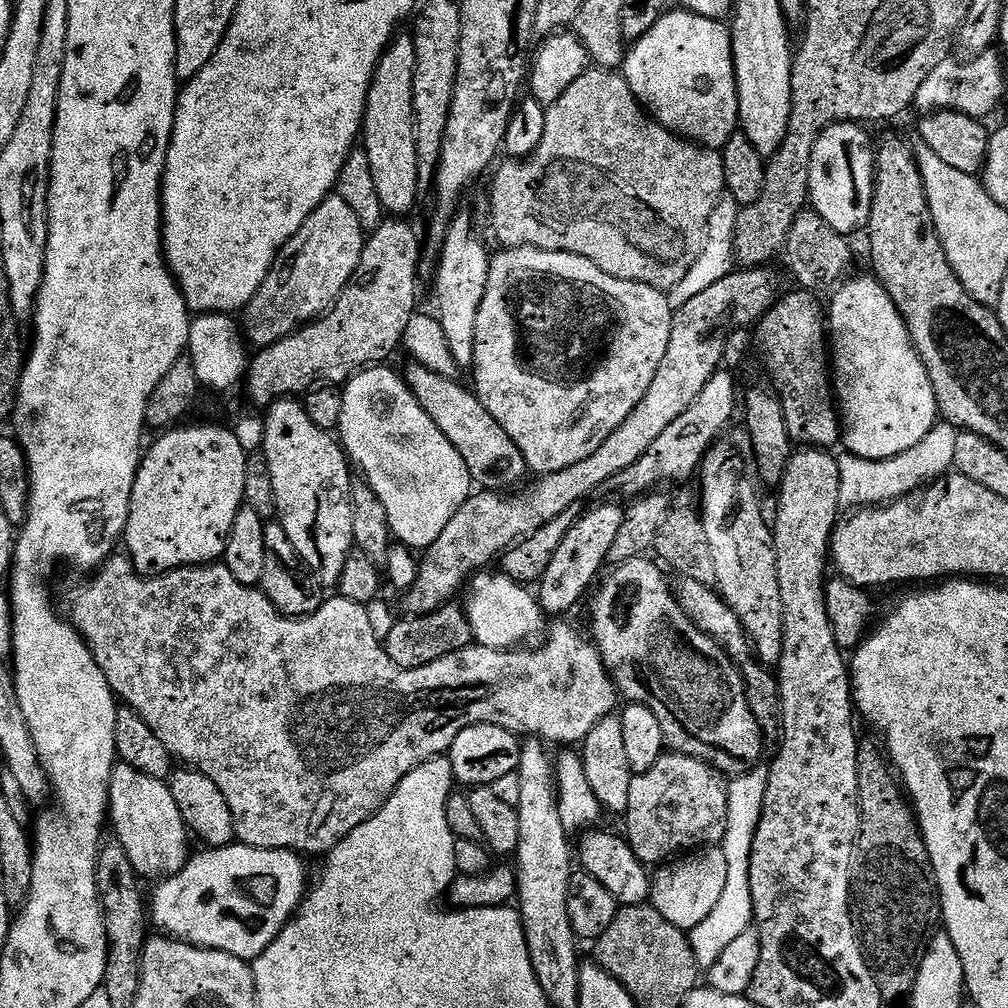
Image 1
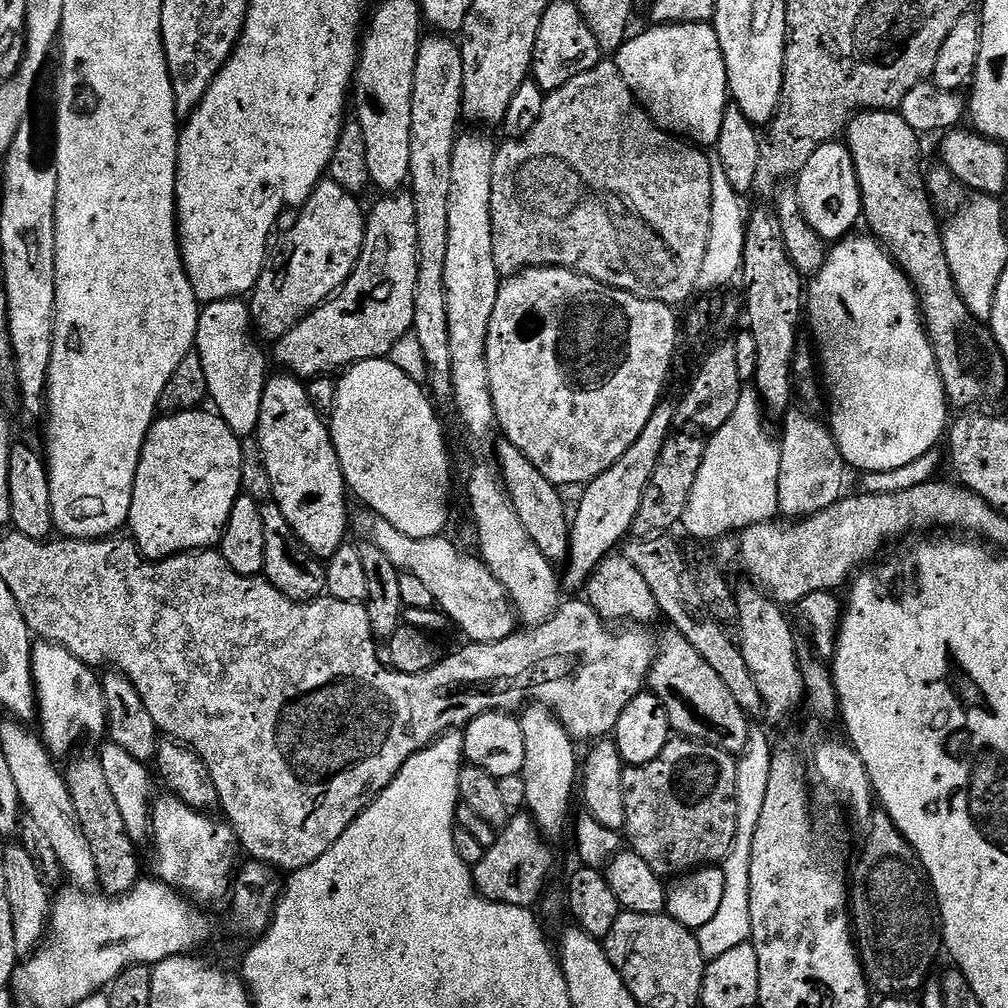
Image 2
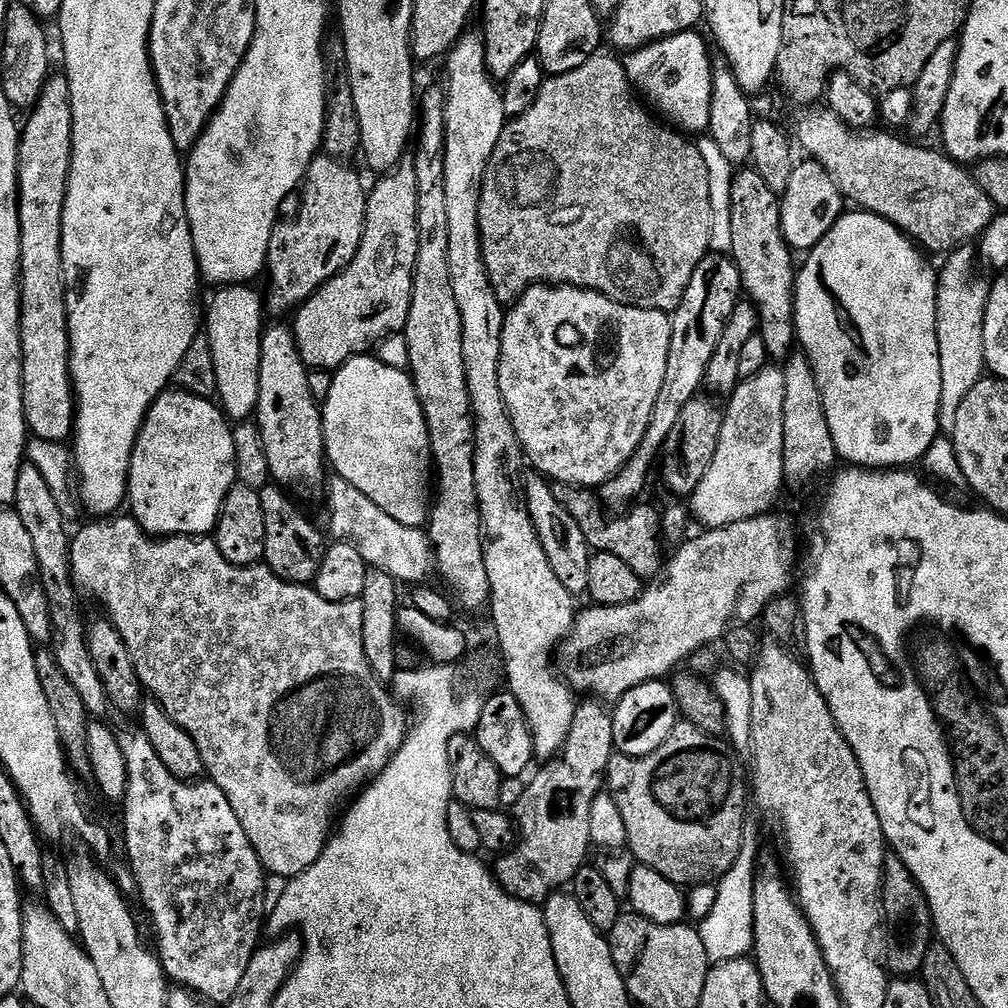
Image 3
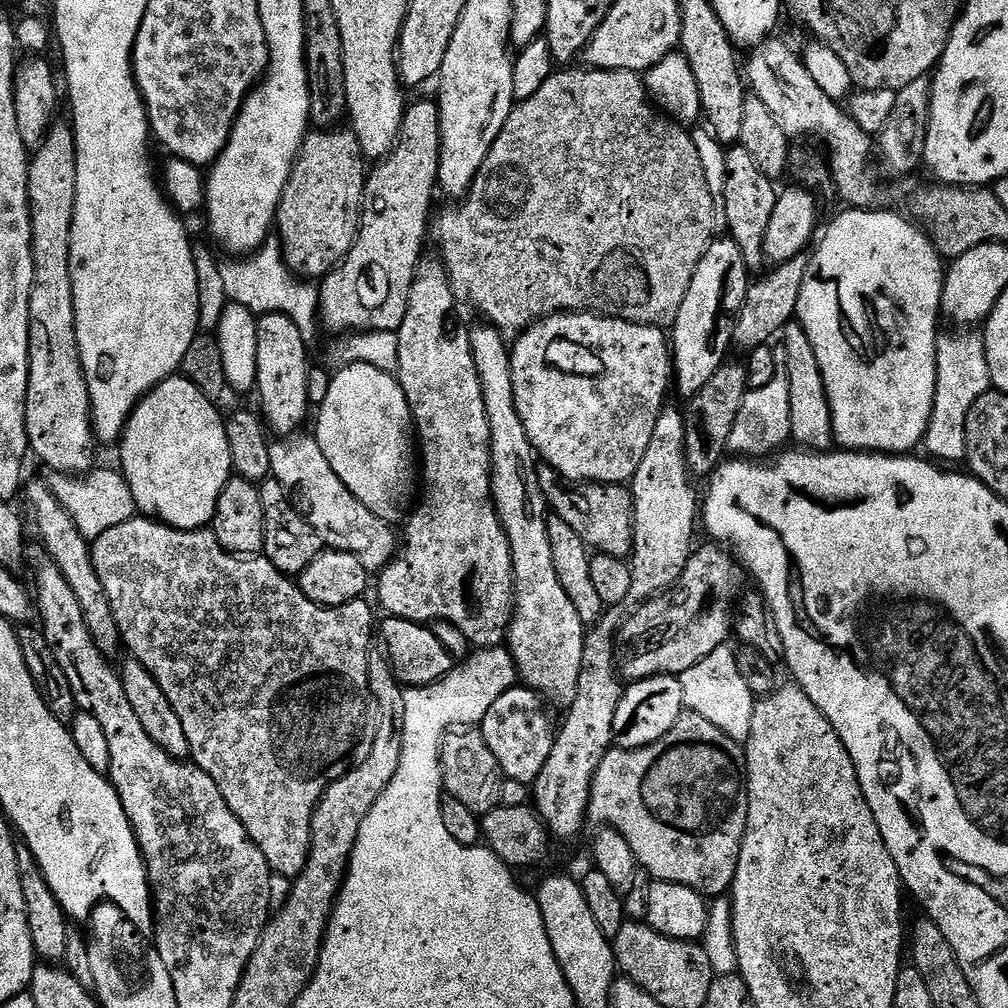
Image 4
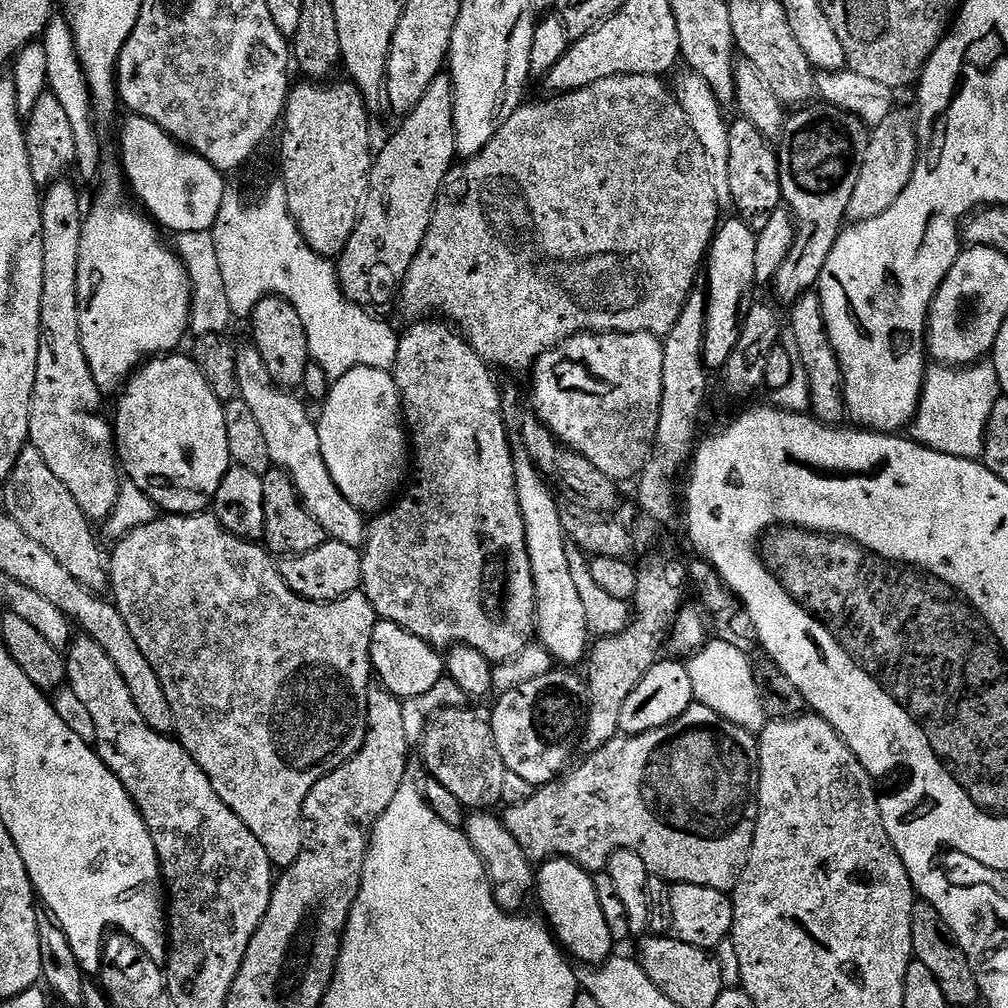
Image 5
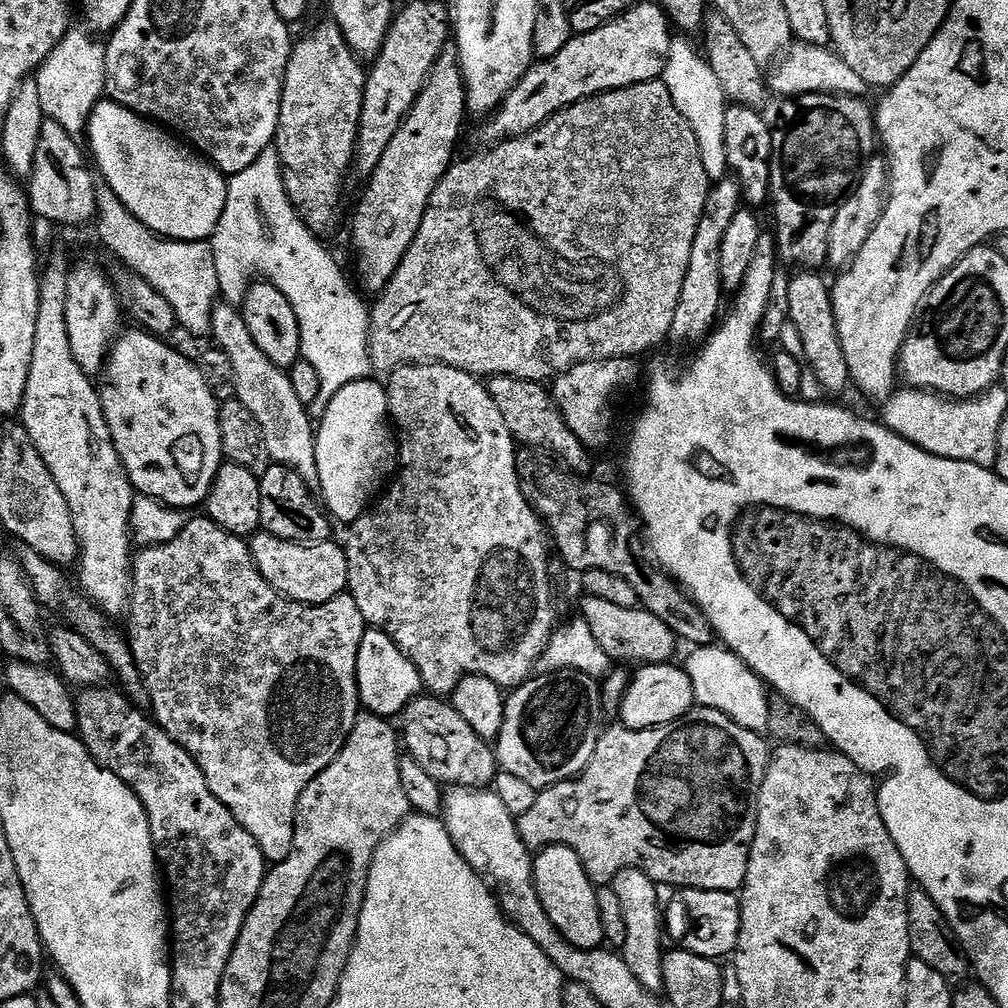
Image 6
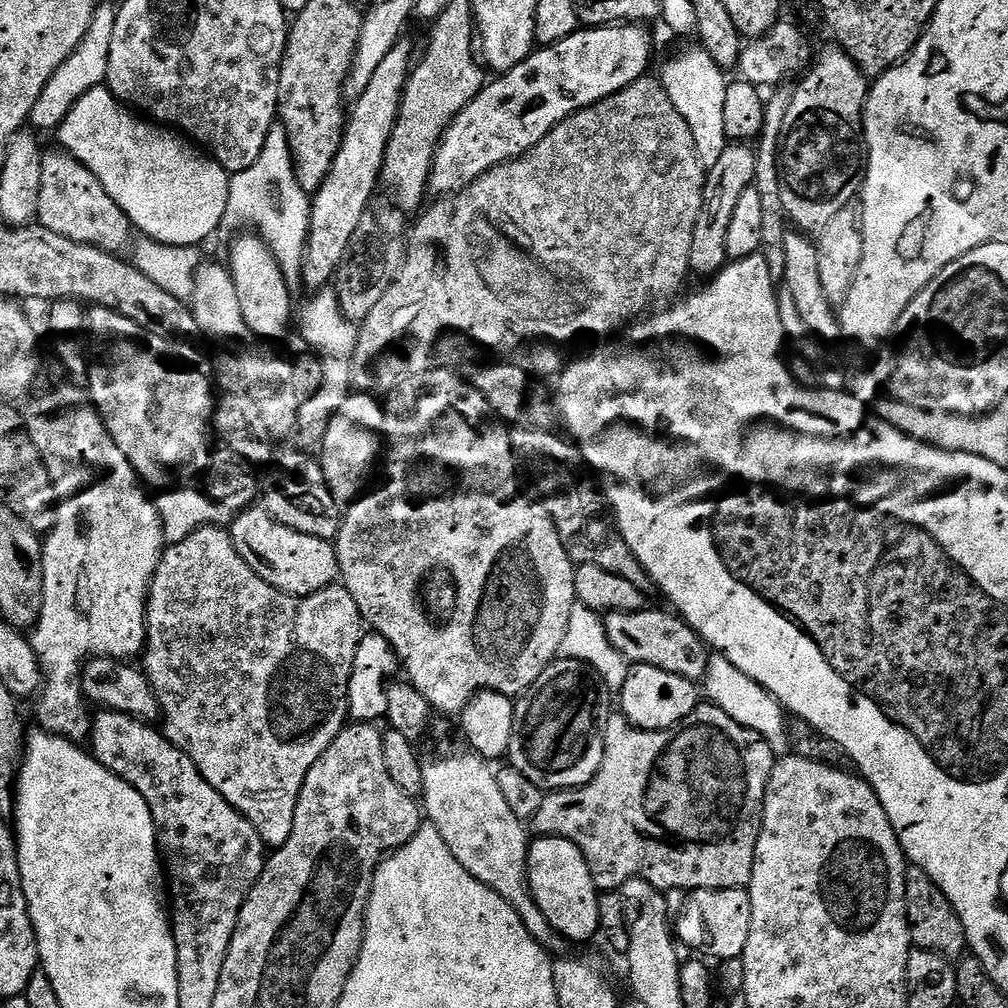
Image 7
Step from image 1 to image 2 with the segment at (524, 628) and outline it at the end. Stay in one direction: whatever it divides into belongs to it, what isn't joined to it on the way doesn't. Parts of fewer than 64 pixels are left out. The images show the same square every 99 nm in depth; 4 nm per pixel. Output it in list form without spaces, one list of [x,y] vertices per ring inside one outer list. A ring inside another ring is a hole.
[[[361,510],[354,516],[354,528],[364,535],[367,543],[378,546],[390,562],[401,572],[414,574],[434,594],[435,607],[448,617],[468,635],[467,639],[474,644],[498,642],[511,636],[518,628],[518,613],[512,607],[512,600],[498,578],[485,566],[484,561],[475,555],[463,556],[450,541],[447,535],[441,534],[434,538],[410,538],[410,534],[402,534],[402,530],[394,530],[386,518],[376,512]]]

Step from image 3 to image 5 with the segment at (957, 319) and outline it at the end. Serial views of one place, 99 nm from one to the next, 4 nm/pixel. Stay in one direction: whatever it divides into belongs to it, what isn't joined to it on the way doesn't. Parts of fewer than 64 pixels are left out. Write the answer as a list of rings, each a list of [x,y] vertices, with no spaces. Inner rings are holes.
[[[991,366],[929,367],[924,377],[924,390],[920,393],[920,407],[916,409],[915,439],[935,452],[976,460],[982,452],[984,425],[1001,396],[996,371]]]

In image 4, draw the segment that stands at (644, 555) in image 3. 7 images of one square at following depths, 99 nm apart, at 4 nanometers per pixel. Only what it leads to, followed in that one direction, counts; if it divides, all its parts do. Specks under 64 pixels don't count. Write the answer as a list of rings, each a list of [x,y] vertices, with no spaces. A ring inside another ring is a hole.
[[[541,463],[536,469],[538,486],[542,486],[544,503],[551,515],[562,518],[566,526],[574,529],[574,534],[582,538],[593,553],[601,556],[632,555],[632,527],[634,526],[634,506],[631,491],[623,484],[590,484],[587,482],[568,482],[558,470],[549,464]]]

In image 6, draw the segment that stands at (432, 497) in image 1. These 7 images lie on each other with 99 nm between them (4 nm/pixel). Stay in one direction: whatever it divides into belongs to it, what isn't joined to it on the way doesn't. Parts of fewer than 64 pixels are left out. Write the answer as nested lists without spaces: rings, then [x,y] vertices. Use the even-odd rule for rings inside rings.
[[[372,379],[350,381],[338,389],[319,417],[316,428],[316,461],[320,479],[318,492],[331,519],[336,522],[341,520],[344,526],[352,525],[363,512],[368,511],[374,497],[385,487],[386,481],[398,468],[398,440],[390,423],[388,393],[381,381],[379,384]]]

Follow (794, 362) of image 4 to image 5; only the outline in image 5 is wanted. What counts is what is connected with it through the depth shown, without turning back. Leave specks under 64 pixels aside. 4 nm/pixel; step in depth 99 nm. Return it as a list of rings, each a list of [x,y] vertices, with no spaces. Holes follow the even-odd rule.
[[[815,291],[804,293],[795,300],[786,312],[786,332],[792,335],[791,347],[808,383],[810,412],[825,426],[836,426],[845,419],[844,392],[840,378],[840,365],[828,343],[828,331],[824,326],[824,315],[820,310],[820,300]]]

